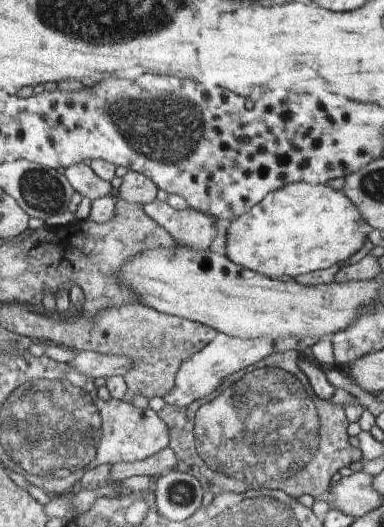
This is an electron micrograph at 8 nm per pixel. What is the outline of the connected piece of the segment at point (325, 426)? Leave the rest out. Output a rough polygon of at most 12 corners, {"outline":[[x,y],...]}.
{"outline":[[293,349],[189,407],[175,471],[214,496],[325,492],[349,466],[341,405]]}

